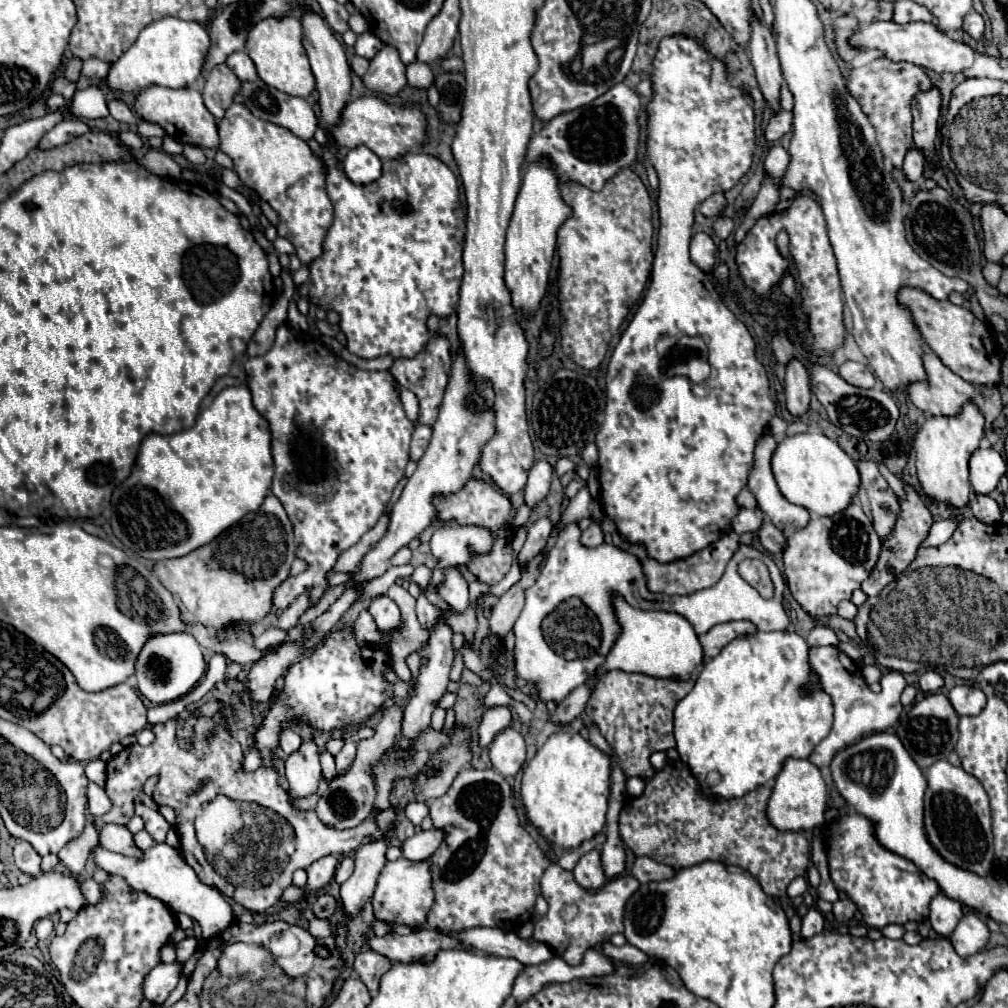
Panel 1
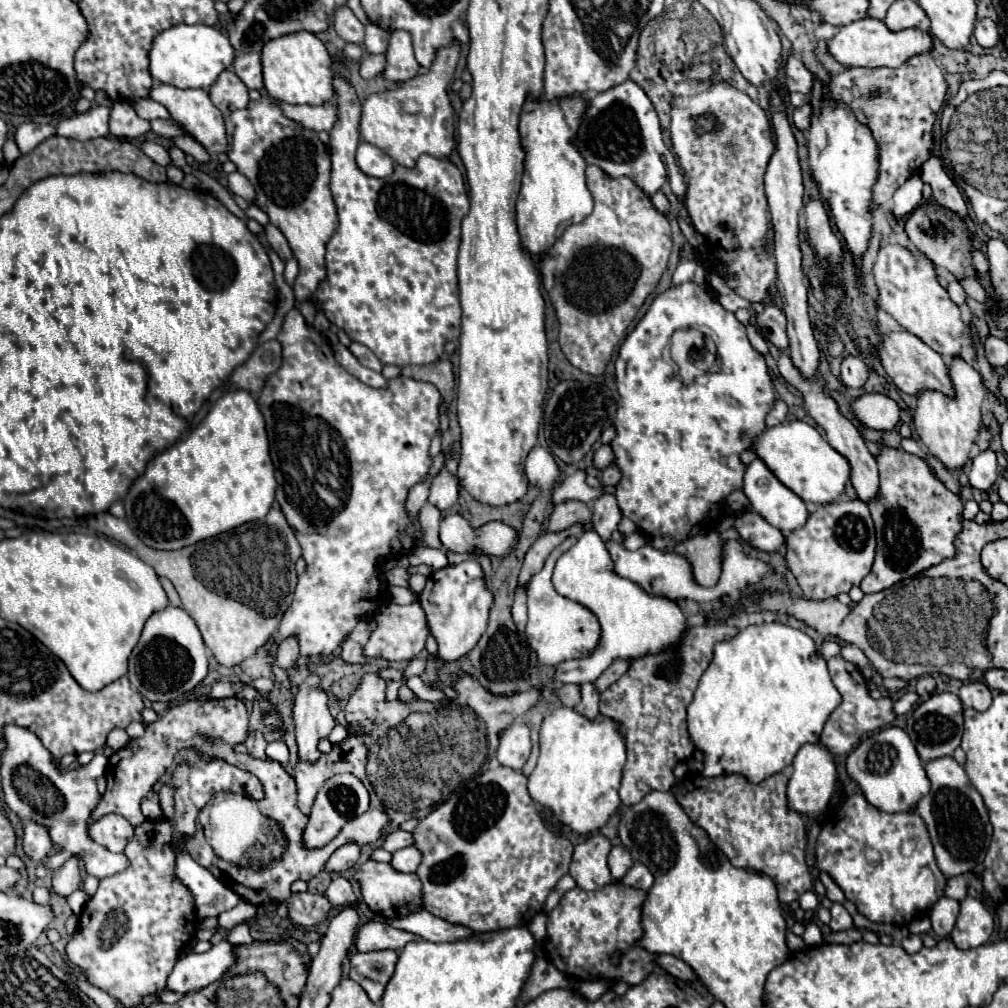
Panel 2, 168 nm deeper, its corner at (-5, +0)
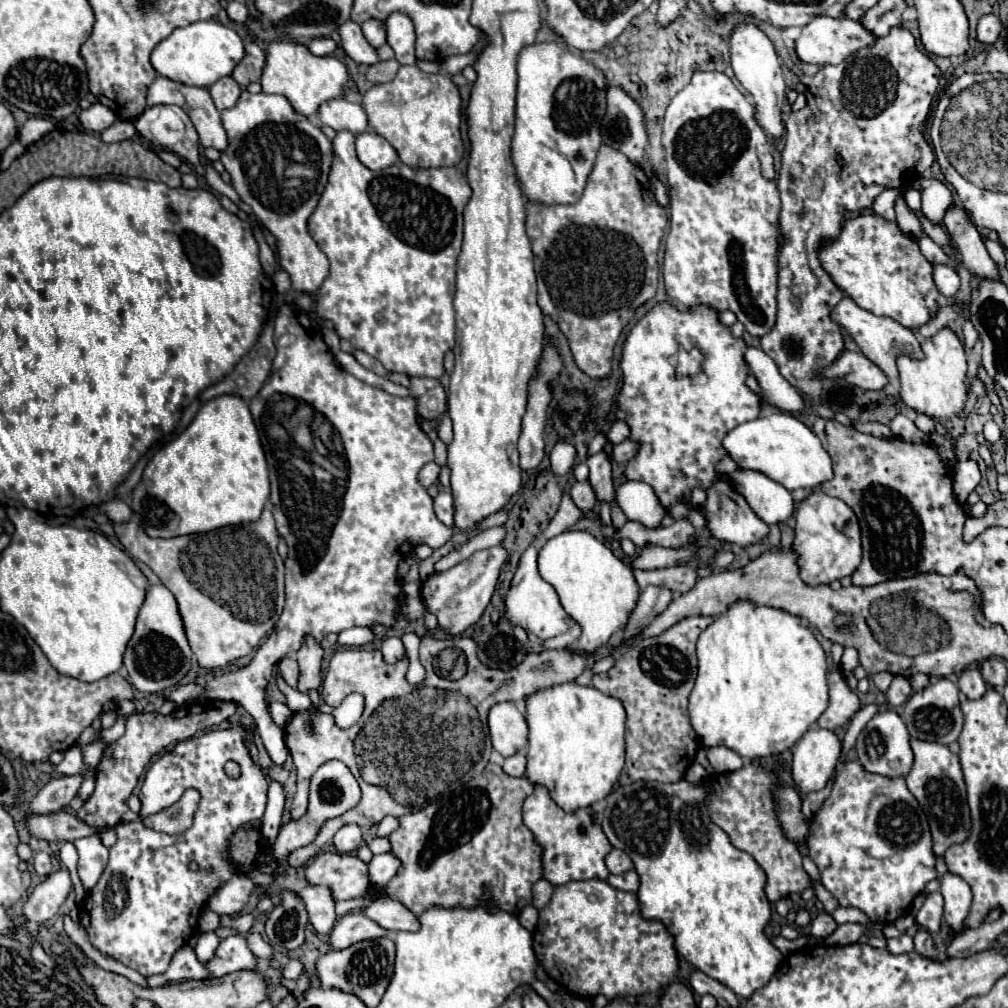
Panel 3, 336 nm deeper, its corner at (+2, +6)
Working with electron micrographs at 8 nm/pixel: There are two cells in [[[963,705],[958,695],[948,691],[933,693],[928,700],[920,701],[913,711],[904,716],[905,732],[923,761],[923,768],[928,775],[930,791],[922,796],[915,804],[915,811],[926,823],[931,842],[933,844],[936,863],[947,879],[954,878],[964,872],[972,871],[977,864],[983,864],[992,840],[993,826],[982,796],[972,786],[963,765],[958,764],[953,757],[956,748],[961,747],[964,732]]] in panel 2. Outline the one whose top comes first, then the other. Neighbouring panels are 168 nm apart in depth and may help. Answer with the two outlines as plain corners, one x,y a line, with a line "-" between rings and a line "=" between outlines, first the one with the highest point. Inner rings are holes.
943,691
935,692
928,700
918,702
913,711
904,716
905,732
912,739
923,763
943,756
953,756
956,748
961,747
964,732
963,709
958,695
=
943,756
940,759
929,760
923,763
928,775
930,791
922,796
915,804
915,811
920,814
926,823
931,842
933,844
936,863
947,879
954,878
964,872
972,871
977,864
983,864
992,840
993,826
982,796
972,786
963,765
958,764
953,756

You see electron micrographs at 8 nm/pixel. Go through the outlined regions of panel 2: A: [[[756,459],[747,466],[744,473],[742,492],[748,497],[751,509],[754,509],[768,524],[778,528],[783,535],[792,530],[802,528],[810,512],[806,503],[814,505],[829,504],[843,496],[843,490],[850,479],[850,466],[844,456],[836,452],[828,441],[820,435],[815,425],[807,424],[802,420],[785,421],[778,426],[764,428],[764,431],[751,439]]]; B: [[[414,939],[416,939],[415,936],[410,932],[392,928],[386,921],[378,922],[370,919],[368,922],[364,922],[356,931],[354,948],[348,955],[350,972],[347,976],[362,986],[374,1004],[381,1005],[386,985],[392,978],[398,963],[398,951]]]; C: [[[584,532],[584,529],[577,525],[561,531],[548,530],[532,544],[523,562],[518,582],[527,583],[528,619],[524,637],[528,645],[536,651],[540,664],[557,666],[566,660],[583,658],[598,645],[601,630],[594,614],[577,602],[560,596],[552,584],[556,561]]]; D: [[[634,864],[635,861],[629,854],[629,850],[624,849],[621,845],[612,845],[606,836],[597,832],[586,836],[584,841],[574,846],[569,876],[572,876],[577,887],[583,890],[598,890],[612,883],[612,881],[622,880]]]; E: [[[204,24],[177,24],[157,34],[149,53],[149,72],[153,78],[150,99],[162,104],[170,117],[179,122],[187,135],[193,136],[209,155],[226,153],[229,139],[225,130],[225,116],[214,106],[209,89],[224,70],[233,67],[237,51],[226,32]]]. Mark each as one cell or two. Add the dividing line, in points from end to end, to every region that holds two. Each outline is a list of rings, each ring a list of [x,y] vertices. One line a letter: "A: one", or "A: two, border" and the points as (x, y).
A: two, border (757, 458), (781, 481), (805, 503)
B: two, border (353, 950), (365, 952), (377, 949), (394, 949), (397, 952)
C: two, border (575, 538), (572, 535), (568, 535), (547, 556), (542, 567), (528, 583)
D: two, border (613, 845), (606, 858), (613, 880)
E: two, border (154, 82), (169, 83), (183, 88), (200, 87), (207, 90)

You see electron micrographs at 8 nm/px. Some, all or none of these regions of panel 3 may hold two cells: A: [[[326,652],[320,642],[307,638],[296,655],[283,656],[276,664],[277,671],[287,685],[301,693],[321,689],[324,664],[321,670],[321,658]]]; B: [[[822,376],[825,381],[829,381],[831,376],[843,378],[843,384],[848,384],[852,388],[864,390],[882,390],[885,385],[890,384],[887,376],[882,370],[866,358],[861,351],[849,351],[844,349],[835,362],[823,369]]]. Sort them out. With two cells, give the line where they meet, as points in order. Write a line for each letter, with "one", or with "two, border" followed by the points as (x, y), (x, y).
A: two, border (295, 656), (298, 666), (296, 687)
B: one

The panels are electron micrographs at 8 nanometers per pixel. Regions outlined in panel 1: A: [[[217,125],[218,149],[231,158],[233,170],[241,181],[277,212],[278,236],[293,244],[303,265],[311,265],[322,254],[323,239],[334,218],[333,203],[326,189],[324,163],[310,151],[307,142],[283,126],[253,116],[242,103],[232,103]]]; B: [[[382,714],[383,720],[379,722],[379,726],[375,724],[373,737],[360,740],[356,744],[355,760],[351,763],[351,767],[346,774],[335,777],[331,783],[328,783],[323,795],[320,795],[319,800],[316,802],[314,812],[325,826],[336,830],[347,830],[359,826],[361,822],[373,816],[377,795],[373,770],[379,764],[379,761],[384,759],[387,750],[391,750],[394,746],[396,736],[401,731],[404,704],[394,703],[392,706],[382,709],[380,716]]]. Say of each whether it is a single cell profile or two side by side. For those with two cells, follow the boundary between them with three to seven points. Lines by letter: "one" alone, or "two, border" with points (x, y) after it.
A: one
B: one

